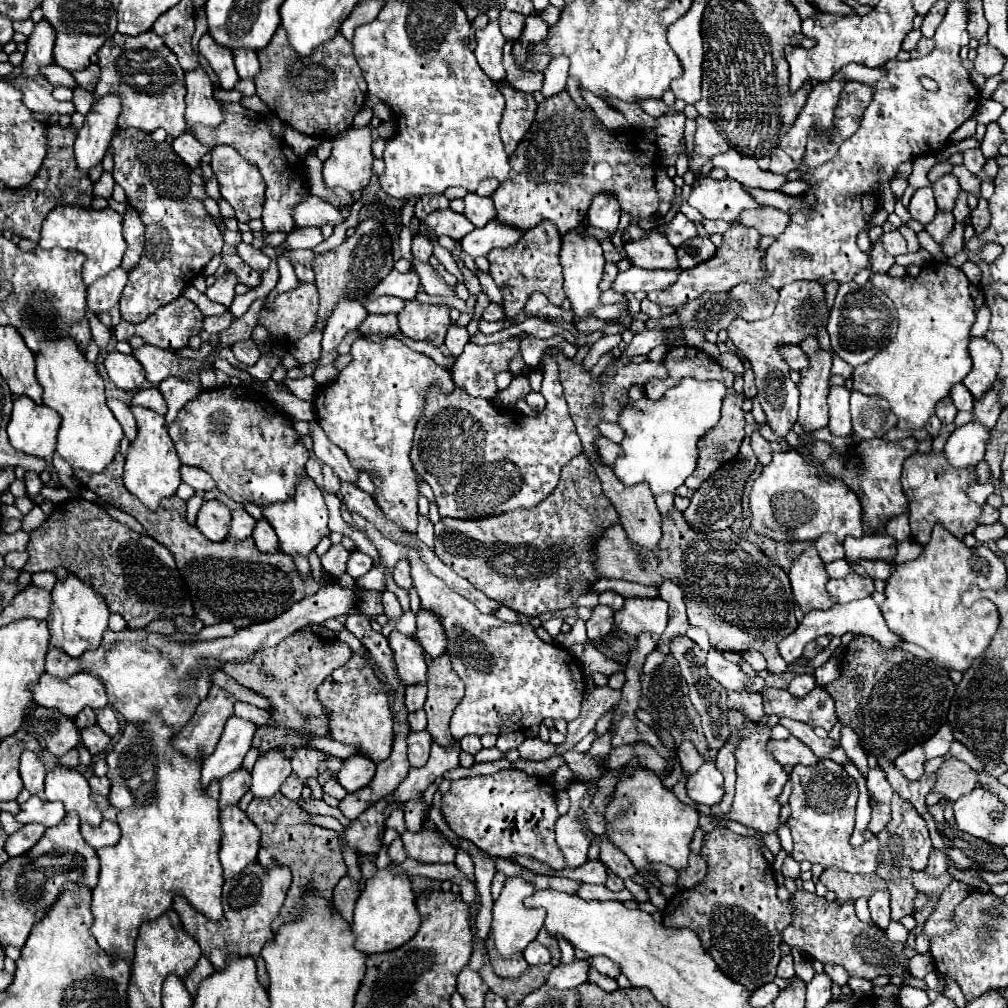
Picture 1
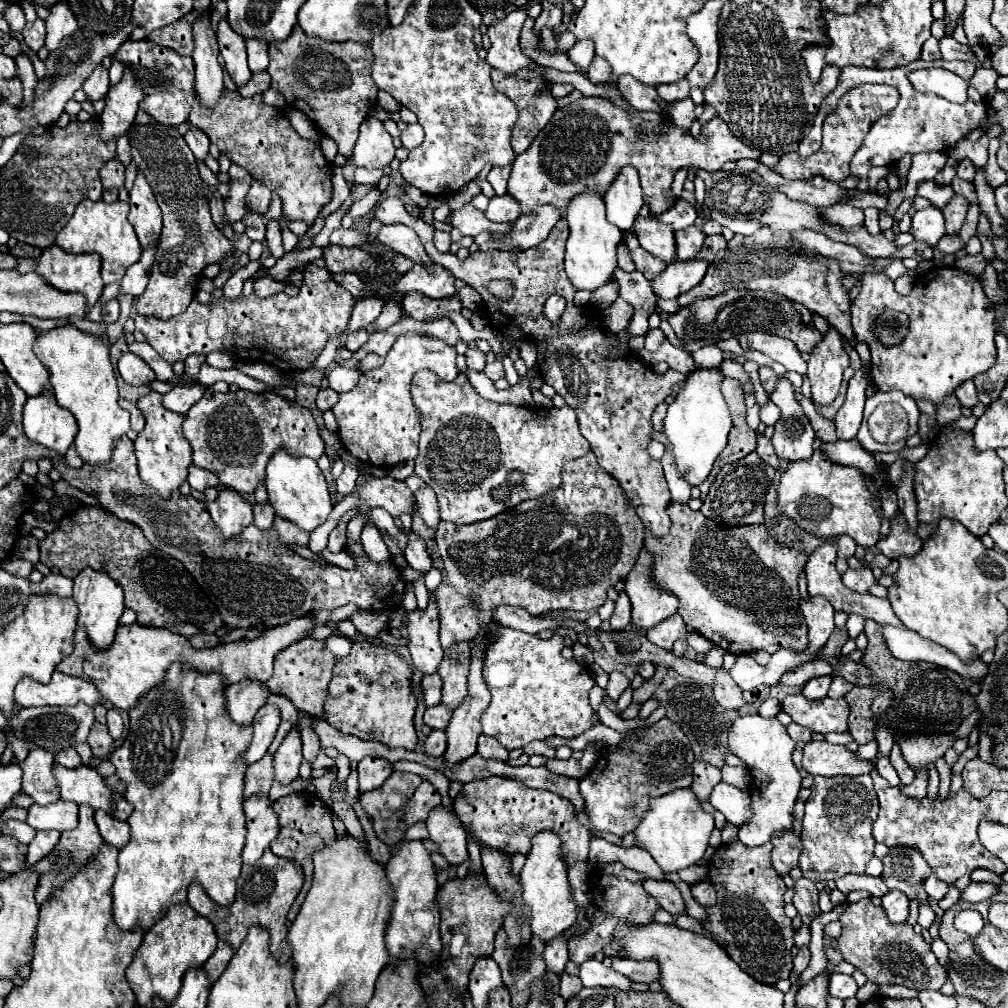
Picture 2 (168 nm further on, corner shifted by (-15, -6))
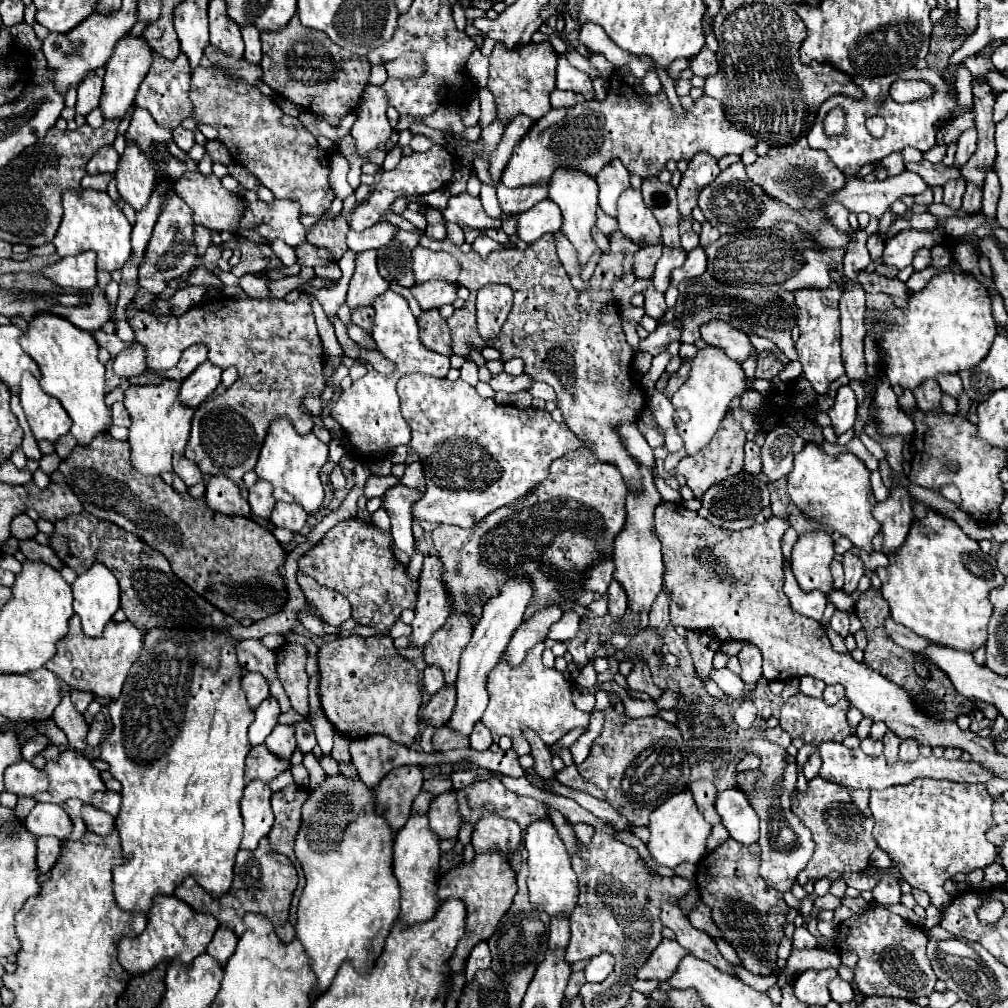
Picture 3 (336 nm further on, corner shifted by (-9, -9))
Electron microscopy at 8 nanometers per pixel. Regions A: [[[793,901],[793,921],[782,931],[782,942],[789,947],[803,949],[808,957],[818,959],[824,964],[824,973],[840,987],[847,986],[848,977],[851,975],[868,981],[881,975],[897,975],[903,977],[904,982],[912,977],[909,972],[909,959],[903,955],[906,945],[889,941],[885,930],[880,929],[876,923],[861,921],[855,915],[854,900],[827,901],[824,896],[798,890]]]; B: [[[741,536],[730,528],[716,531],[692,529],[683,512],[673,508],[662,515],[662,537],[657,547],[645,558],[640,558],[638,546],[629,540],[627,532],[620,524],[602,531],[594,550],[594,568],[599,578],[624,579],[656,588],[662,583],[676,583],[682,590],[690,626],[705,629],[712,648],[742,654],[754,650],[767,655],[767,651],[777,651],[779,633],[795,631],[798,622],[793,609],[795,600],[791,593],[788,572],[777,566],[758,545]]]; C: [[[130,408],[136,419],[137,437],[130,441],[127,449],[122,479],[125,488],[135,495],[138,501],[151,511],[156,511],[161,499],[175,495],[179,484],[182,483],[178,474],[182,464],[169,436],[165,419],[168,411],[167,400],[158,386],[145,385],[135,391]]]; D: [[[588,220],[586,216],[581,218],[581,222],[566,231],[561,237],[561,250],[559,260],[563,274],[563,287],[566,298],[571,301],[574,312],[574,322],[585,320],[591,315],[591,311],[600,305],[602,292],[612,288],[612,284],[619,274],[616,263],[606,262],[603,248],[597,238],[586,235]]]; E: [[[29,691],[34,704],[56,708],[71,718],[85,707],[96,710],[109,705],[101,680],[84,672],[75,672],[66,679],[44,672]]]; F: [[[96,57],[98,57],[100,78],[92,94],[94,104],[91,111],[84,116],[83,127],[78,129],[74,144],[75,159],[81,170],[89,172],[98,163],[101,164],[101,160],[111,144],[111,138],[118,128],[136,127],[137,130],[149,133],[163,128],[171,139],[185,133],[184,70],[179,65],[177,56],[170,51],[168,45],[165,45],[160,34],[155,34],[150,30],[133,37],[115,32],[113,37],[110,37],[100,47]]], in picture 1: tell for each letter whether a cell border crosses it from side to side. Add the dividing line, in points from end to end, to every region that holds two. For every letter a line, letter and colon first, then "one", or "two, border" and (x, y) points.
A: two, border (824, 964), (829, 962), (838, 964), (849, 975)
B: one
C: two, border (132, 404), (145, 406), (164, 416)
D: two, border (606, 262), (603, 265), (599, 282), (601, 292)
E: one
F: two, border (94, 102), (101, 96), (111, 93), (120, 98), (118, 127)

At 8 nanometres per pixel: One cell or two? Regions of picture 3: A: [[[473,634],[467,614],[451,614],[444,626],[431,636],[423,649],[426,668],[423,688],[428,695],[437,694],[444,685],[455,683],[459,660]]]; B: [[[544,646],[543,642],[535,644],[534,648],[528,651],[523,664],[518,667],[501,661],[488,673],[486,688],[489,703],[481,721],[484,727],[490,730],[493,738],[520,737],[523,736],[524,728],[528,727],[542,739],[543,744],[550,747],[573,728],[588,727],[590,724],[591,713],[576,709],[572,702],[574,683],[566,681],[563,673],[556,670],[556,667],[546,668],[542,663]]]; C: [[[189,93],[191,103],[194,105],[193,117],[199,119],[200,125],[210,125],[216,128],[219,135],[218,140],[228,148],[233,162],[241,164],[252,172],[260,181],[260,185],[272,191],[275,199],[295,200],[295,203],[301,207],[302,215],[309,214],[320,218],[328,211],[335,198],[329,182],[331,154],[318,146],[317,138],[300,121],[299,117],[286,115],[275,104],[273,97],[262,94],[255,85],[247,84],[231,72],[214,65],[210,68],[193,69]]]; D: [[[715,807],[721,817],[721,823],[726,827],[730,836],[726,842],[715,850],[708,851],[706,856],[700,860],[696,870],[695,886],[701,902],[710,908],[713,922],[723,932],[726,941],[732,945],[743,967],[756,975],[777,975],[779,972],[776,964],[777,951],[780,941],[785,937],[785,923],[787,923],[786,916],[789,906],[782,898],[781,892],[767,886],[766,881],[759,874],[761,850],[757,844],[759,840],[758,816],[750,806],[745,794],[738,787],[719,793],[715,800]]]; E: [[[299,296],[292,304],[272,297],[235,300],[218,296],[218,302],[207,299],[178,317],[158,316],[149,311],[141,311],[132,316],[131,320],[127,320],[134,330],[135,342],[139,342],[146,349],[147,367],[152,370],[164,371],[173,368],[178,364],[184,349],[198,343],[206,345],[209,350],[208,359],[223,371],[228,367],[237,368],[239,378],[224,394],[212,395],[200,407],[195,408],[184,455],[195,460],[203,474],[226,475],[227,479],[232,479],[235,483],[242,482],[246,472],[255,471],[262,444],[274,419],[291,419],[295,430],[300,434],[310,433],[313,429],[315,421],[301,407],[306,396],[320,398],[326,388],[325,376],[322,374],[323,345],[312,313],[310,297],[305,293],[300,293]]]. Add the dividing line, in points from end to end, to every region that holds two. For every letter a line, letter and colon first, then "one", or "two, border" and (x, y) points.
A: two, border (426, 666), (428, 664), (437, 666), (442, 671), (447, 682)
B: one
C: one
D: two, border (729, 838), (732, 837), (746, 845), (756, 843)
E: one

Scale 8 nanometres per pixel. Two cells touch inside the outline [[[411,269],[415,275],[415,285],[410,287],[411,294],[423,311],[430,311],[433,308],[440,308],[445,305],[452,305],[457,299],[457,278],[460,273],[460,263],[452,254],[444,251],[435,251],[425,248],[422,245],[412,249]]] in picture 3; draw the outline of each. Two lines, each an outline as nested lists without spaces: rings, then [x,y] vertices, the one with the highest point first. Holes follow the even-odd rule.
[[[419,245],[412,249],[412,258],[411,269],[414,271],[415,283],[426,283],[435,278],[457,283],[461,266],[452,254]]]
[[[435,278],[426,283],[415,283],[410,287],[411,294],[423,311],[430,311],[433,308],[440,308],[445,305],[452,305],[457,299],[457,283],[447,282],[446,279]]]

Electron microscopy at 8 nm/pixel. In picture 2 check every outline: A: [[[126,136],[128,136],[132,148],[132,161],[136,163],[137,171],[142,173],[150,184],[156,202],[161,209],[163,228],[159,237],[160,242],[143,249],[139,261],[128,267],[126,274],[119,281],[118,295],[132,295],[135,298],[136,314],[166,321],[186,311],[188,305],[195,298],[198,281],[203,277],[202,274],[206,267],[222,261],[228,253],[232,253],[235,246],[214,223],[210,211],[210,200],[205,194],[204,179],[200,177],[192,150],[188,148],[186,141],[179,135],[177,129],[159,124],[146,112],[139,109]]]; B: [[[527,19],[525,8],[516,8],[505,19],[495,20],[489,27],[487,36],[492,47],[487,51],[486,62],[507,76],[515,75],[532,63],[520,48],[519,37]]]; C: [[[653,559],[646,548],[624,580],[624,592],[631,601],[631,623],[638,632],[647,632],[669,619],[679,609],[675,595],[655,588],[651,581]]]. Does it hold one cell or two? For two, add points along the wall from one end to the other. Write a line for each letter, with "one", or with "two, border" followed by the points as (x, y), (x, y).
A: two, border (157, 244), (146, 286), (135, 298)
B: one
C: one

